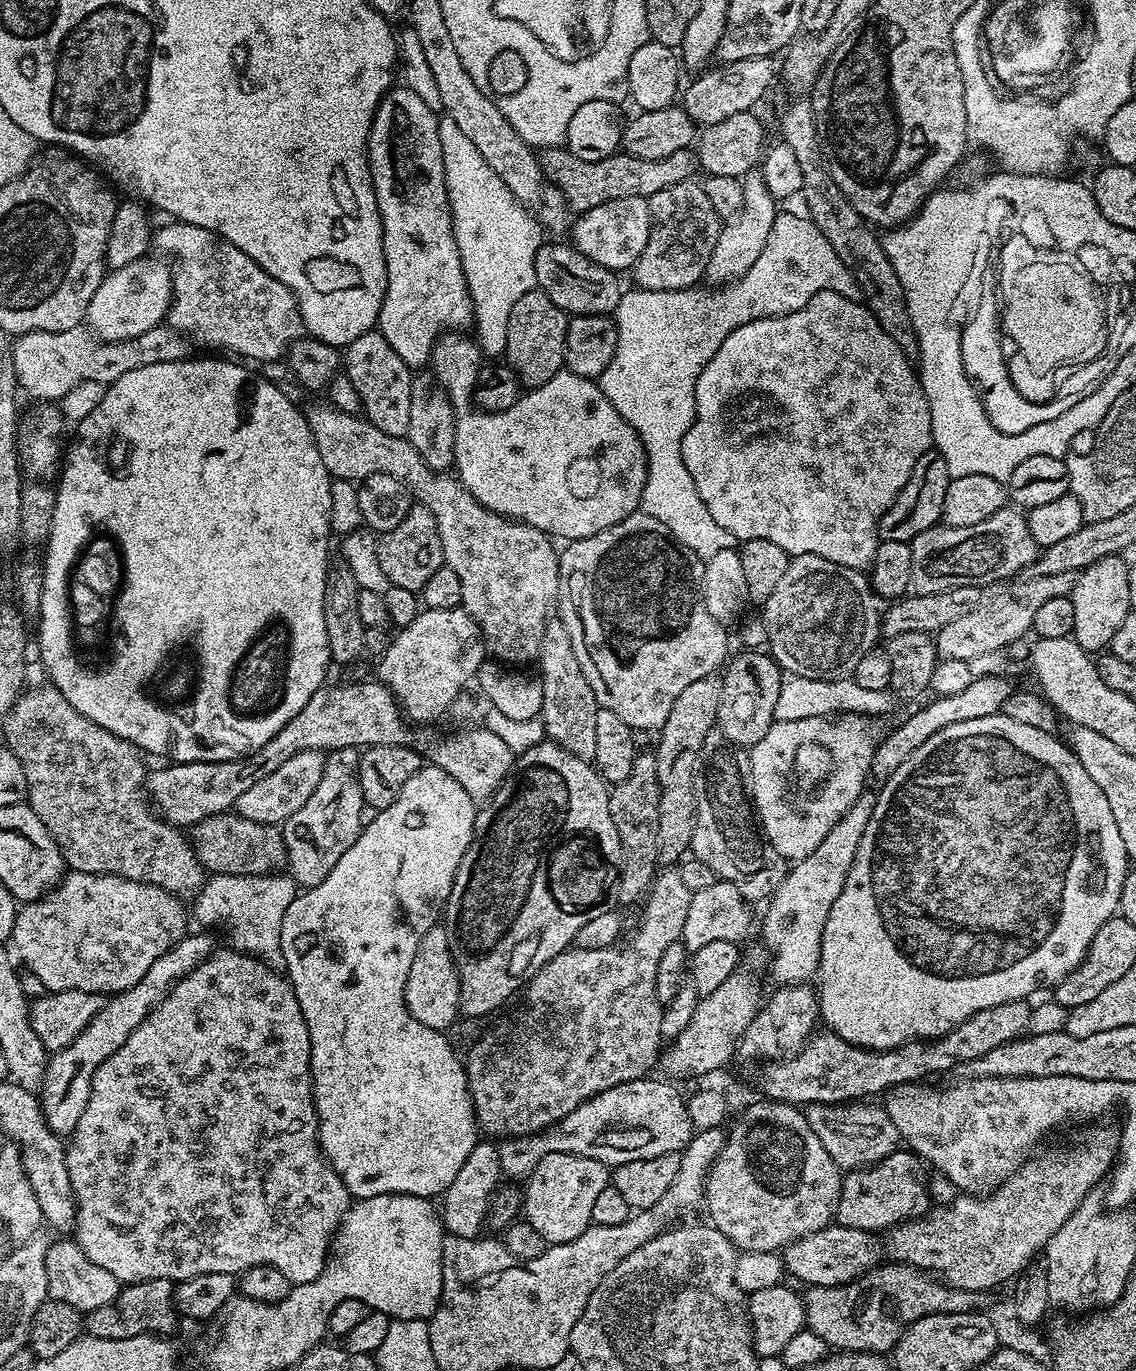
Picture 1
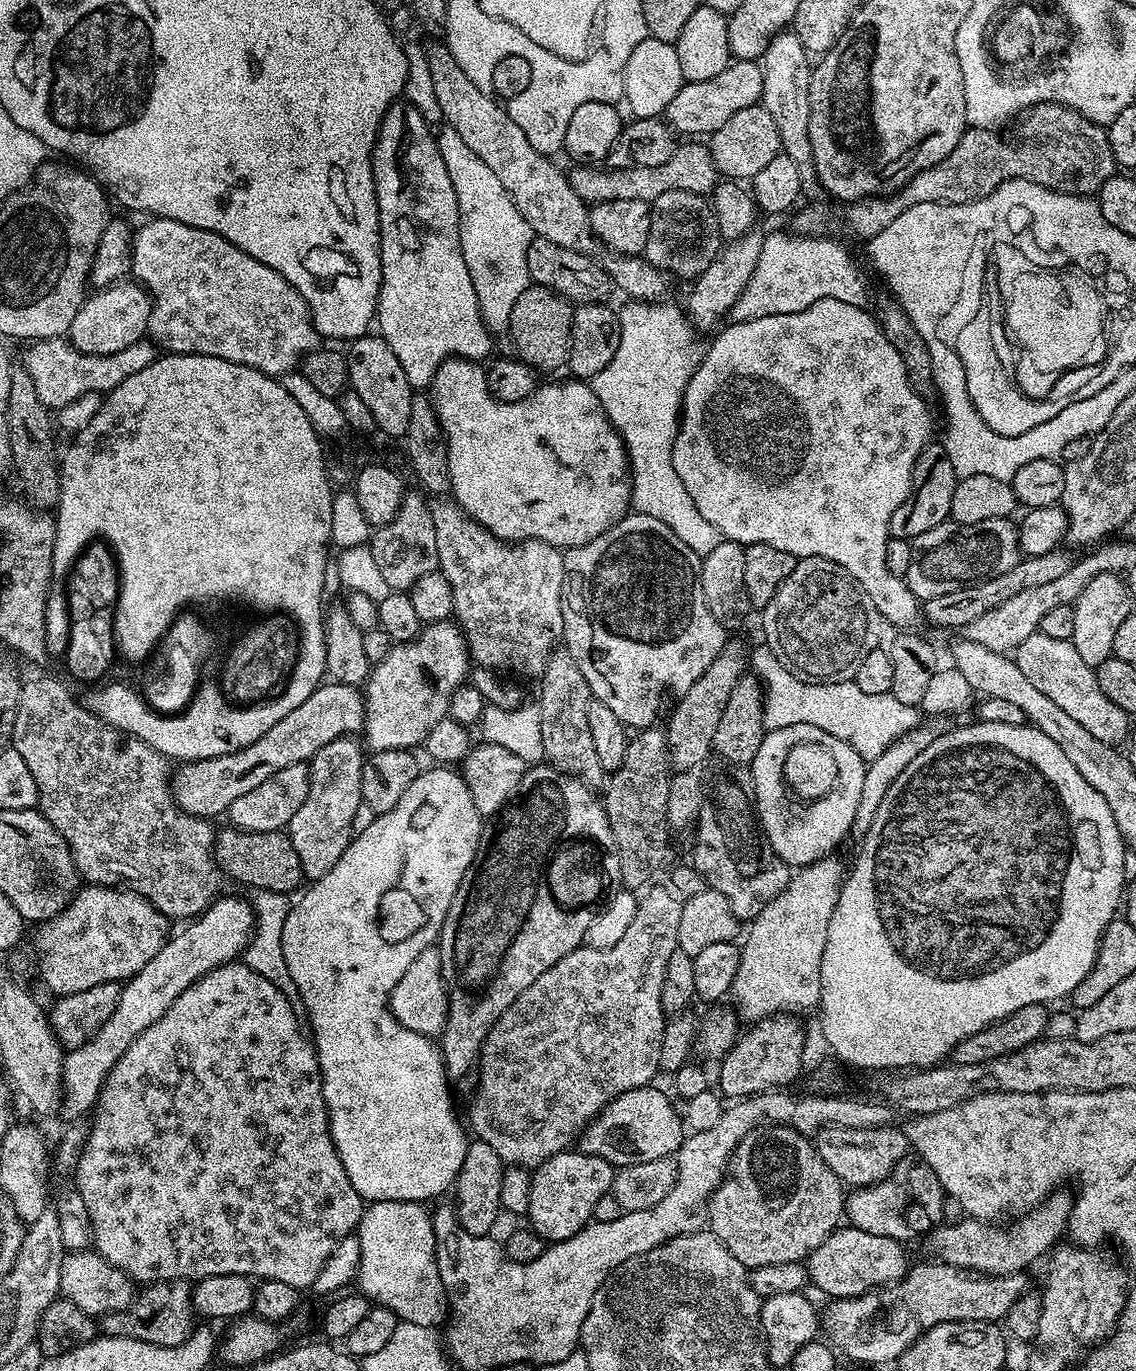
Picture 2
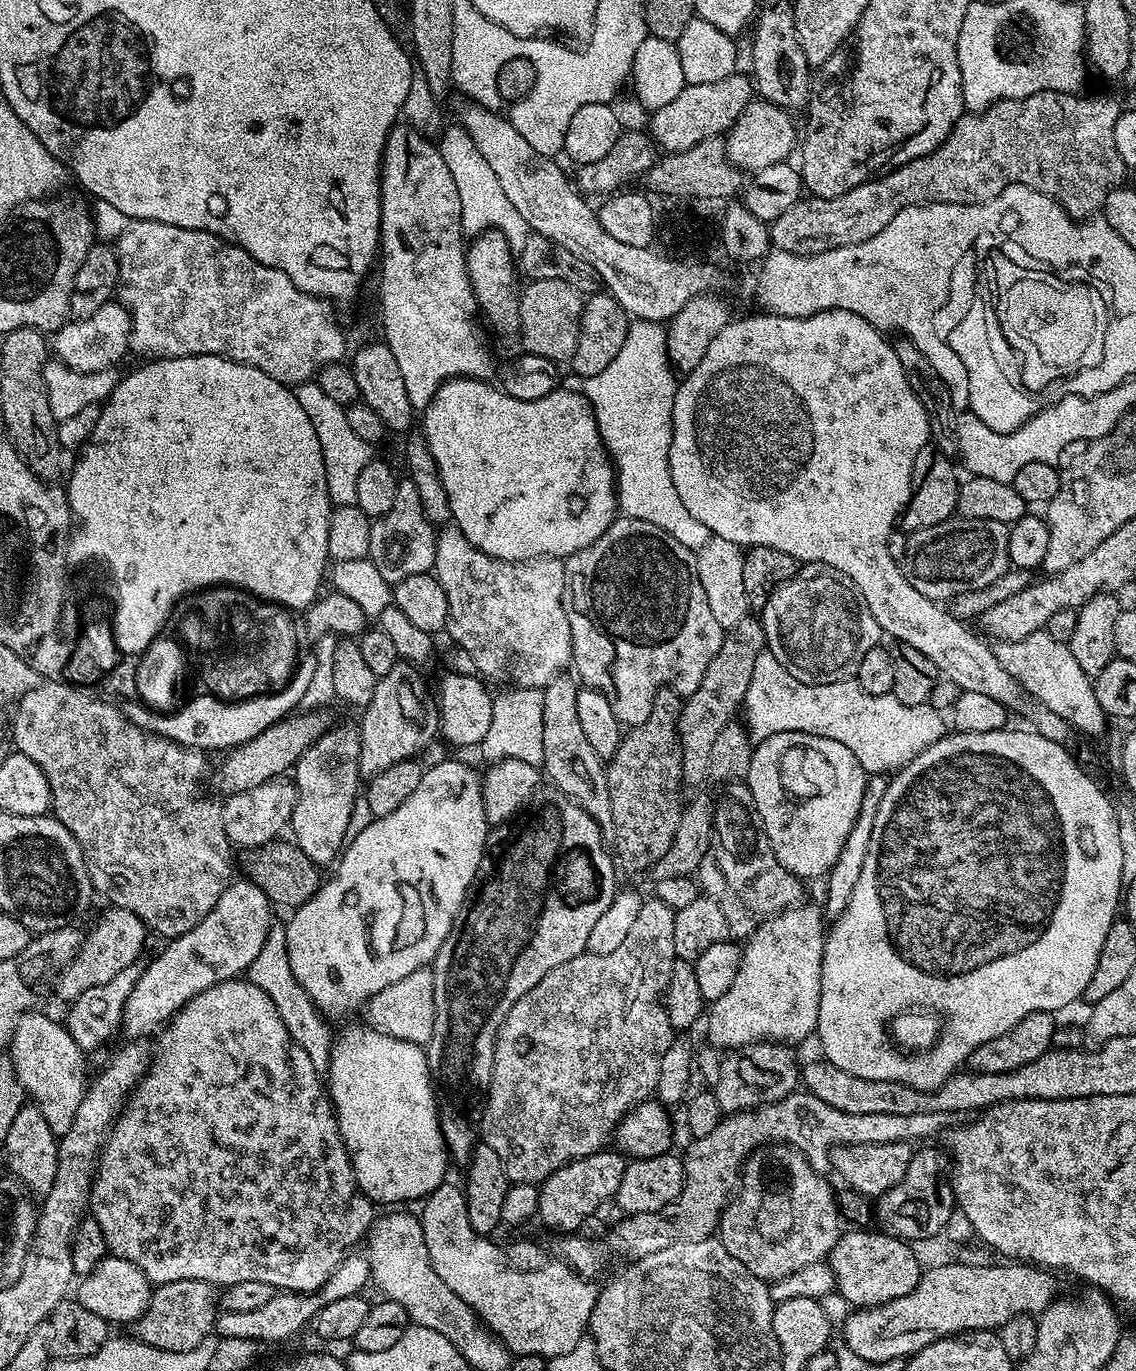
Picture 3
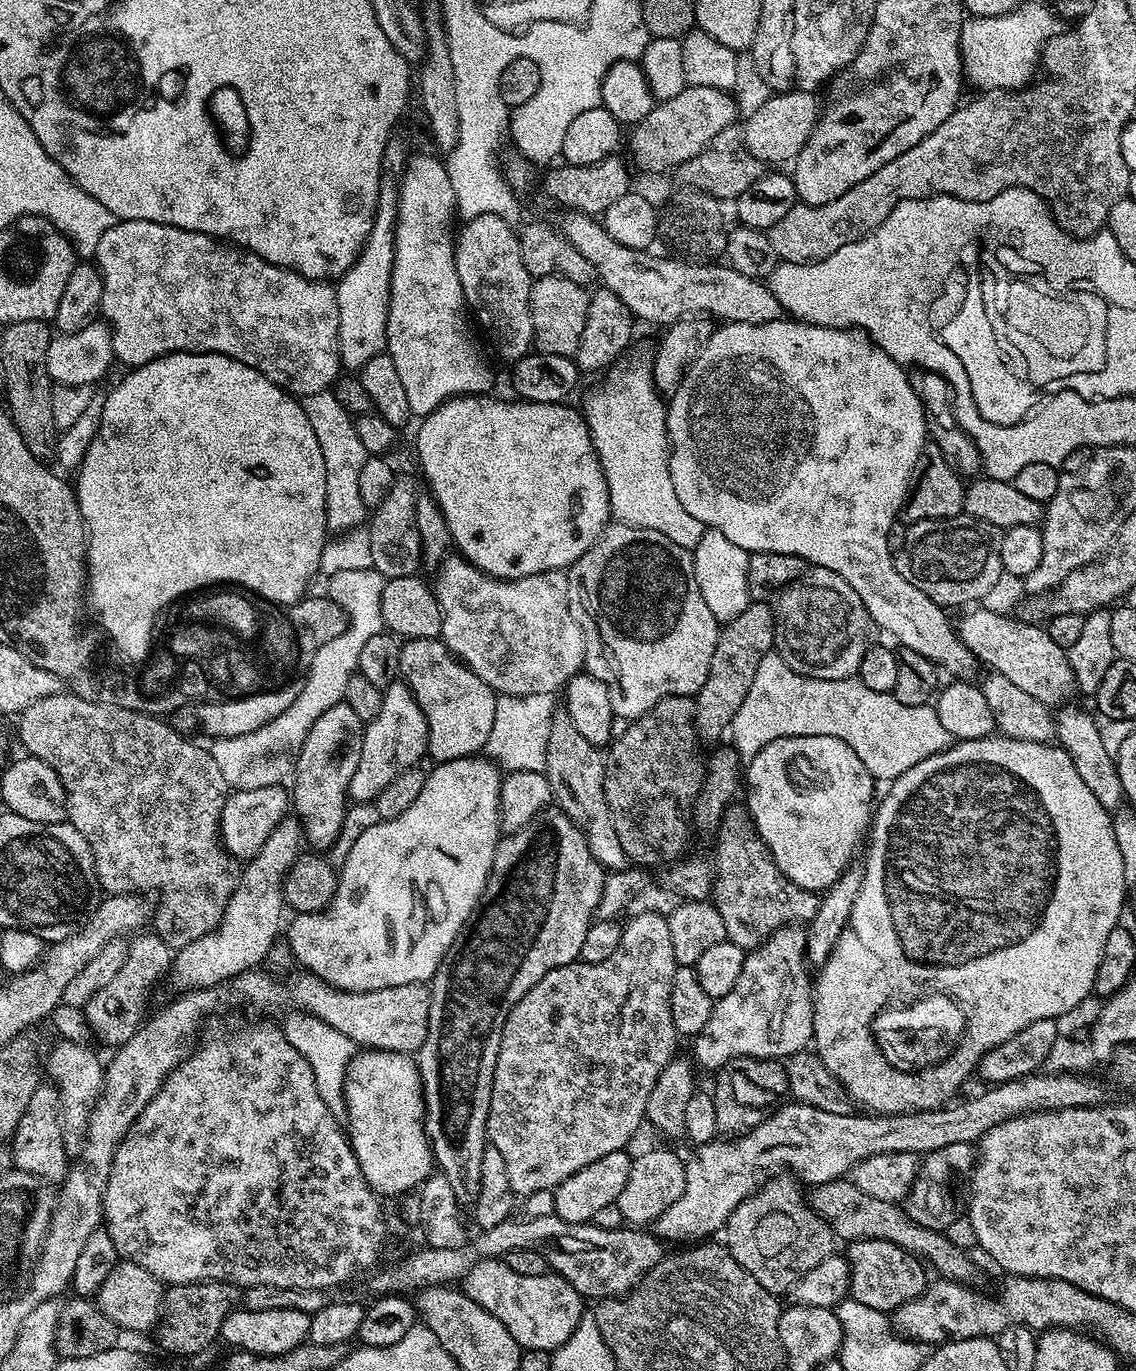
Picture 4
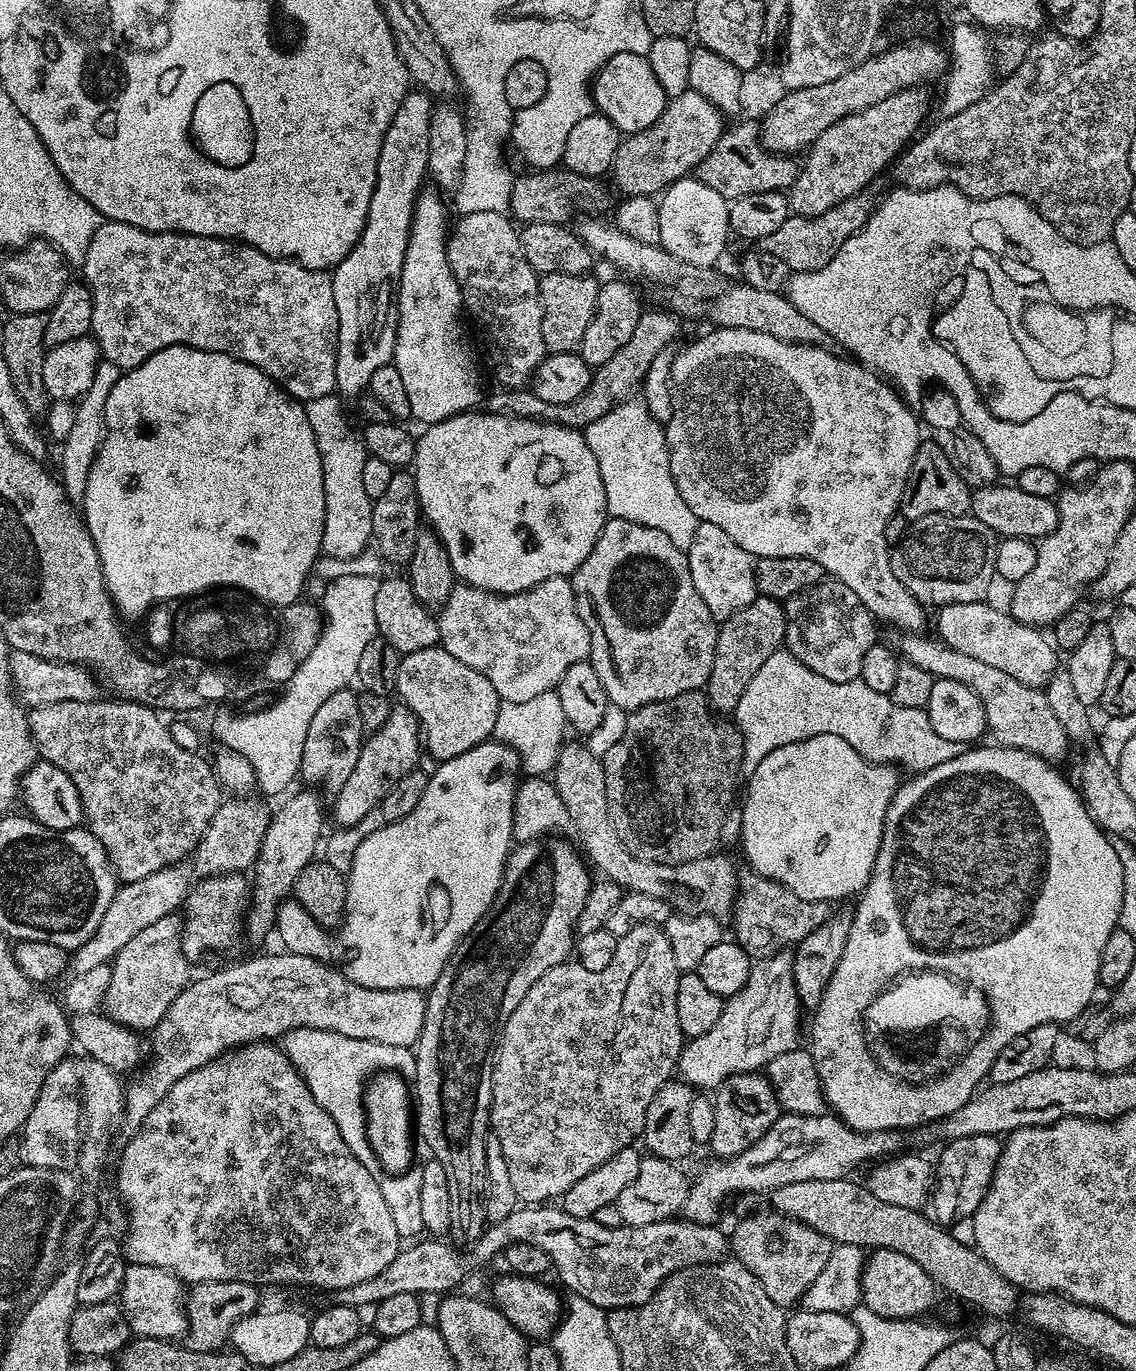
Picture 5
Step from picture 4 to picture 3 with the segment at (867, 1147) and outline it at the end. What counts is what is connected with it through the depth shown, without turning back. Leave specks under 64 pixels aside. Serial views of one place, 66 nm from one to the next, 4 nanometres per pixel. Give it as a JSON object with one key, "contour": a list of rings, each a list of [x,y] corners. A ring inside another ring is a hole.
{"contour":[[[806,1090],[792,1092],[773,1104],[763,1104],[747,1112],[733,1112],[725,1115],[714,1130],[705,1136],[697,1136],[691,1141],[688,1153],[683,1153],[684,1185],[674,1198],[662,1210],[654,1210],[650,1214],[625,1215],[622,1222],[618,1222],[610,1230],[612,1244],[620,1252],[625,1252],[628,1258],[639,1258],[646,1254],[658,1254],[658,1250],[666,1250],[666,1246],[678,1246],[678,1242],[702,1242],[711,1240],[717,1235],[720,1226],[720,1215],[724,1213],[734,1189],[737,1187],[744,1161],[748,1155],[765,1144],[789,1144],[797,1148],[810,1162],[814,1171],[827,1173],[830,1168],[830,1157],[833,1148],[845,1144],[885,1144],[886,1142],[928,1142],[931,1136],[939,1137],[949,1127],[949,1113],[919,1112],[918,1114],[846,1114],[836,1110],[834,1106],[826,1106],[822,1098],[814,1098]]]}

